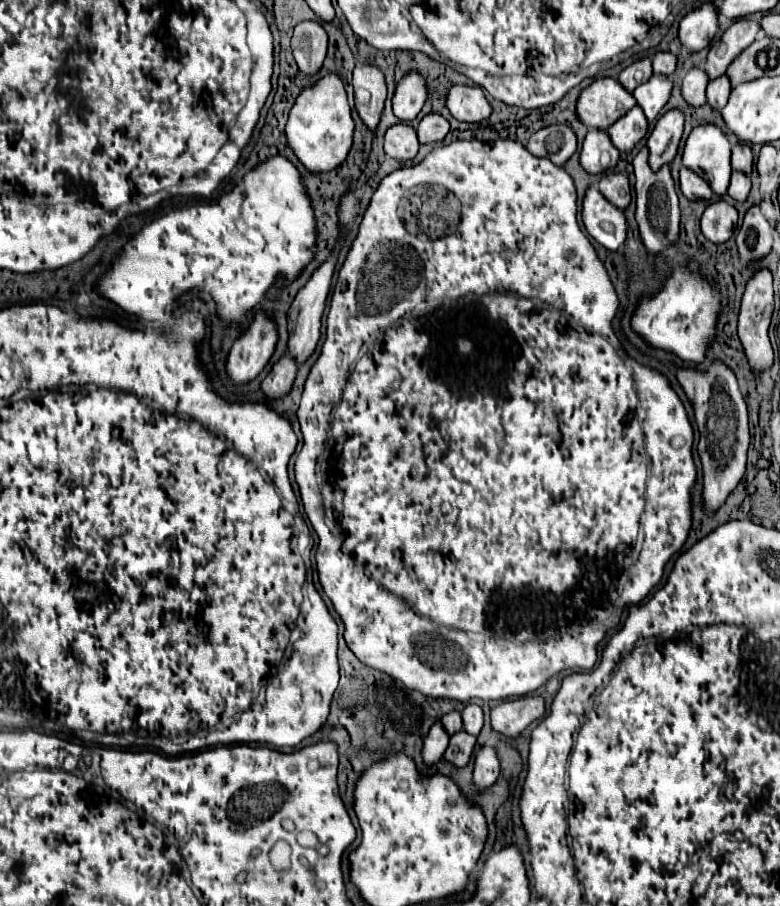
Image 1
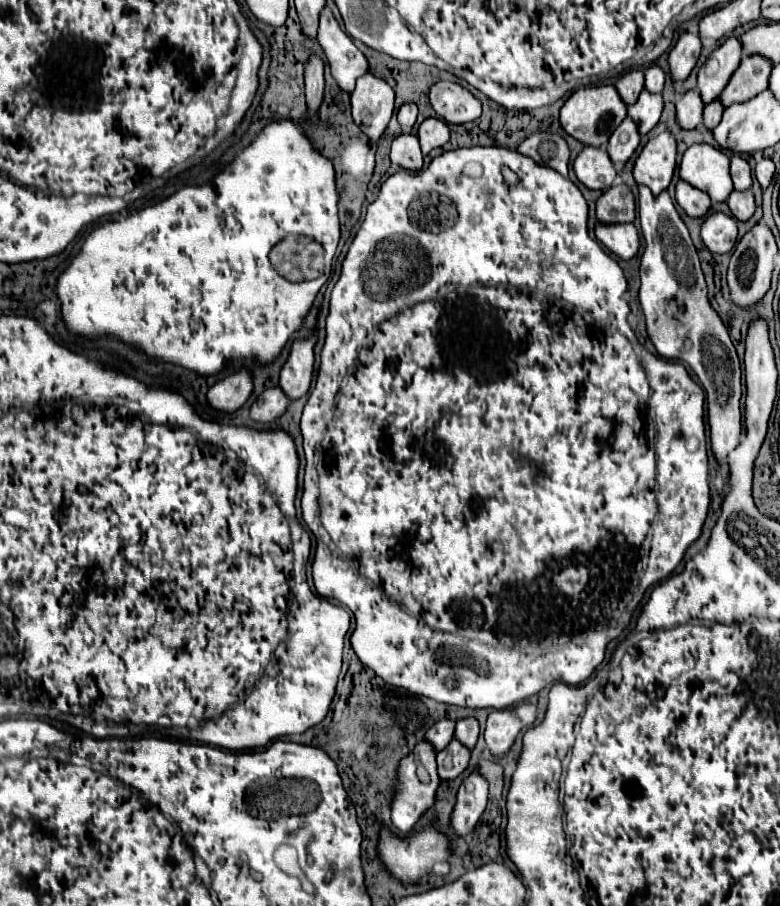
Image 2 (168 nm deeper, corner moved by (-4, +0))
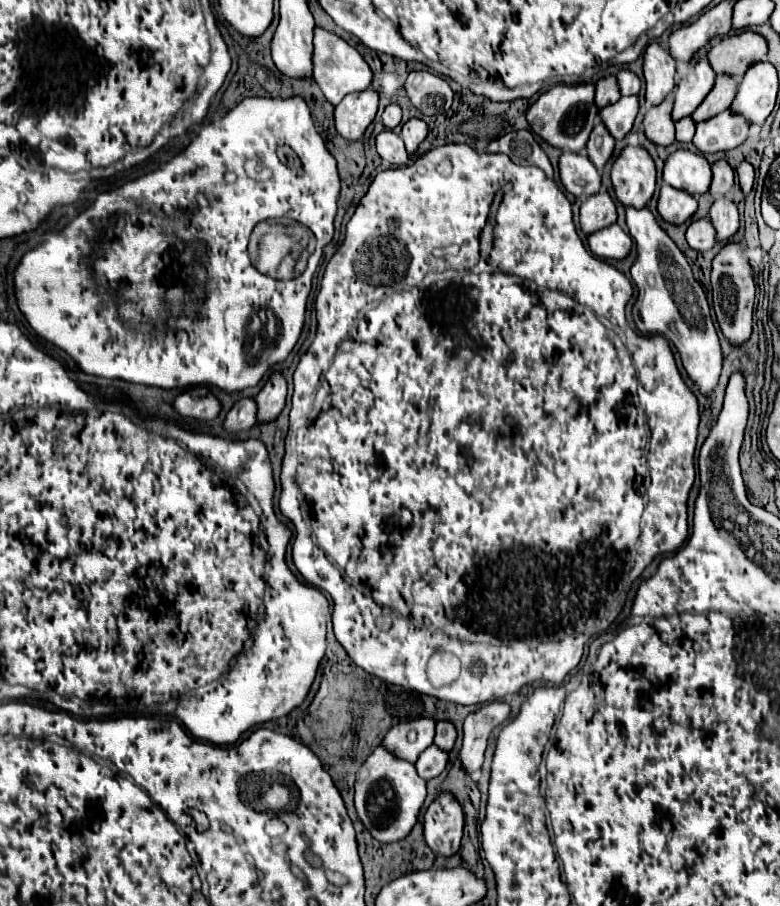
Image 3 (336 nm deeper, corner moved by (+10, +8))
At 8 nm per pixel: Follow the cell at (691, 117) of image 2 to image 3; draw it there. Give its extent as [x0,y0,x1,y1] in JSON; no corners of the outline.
[643,94,675,146]

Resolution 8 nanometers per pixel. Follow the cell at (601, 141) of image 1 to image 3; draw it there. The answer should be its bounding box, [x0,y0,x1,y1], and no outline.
[559,152,601,200]

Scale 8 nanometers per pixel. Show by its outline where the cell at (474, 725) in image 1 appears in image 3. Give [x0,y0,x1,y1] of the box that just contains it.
[435,720,457,752]

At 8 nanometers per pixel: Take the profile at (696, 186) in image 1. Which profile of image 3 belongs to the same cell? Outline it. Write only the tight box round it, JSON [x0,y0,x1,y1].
[657,184,697,224]

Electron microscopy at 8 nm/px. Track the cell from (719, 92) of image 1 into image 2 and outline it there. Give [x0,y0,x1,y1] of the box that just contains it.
[703,98,723,128]

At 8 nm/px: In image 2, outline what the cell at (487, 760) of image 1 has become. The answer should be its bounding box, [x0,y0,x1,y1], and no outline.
[451,772,489,836]

